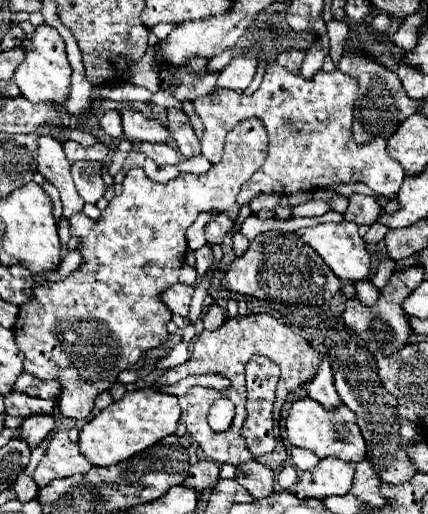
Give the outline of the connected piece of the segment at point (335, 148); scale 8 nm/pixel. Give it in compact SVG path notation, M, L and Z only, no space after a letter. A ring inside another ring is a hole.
M268 64L260 88L250 96L242 90L224 88L194 100L194 108L204 122L204 134L200 138L202 154L210 162L220 162L226 134L240 120L256 116L264 122L270 136L268 156L262 168L242 186L238 194L240 204L248 204L258 194L290 196L348 184L366 184L376 194L396 196L404 180L404 168L388 154L388 140L380 136L366 144L354 142L352 122L356 98L358 80L340 70L318 70L312 80L306 80L290 74L282 66Z

